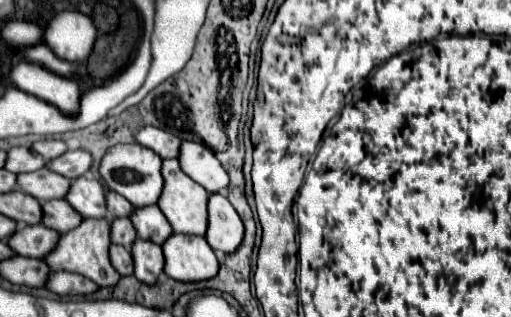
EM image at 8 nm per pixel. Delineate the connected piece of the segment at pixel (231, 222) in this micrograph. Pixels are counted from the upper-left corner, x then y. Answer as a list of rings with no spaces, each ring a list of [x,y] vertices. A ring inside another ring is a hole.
[[[214,193],[208,201],[208,231],[206,241],[214,251],[234,253],[244,239],[244,225],[230,201]]]

